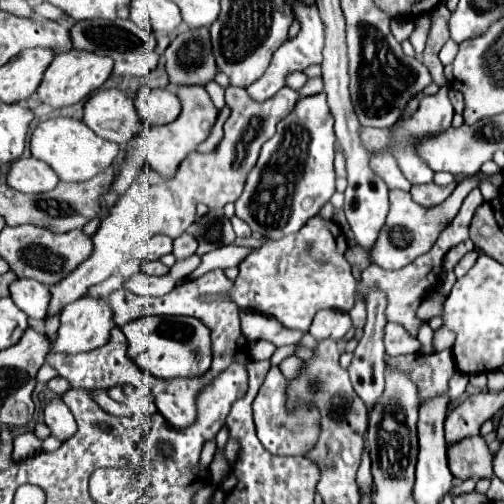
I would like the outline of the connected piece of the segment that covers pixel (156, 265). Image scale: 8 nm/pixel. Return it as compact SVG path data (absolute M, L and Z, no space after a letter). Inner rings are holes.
M155 260L155 262L143 262L141 270L145 274L149 274L149 276L165 276L165 274L169 274L169 268L165 264L161 264L159 260Z

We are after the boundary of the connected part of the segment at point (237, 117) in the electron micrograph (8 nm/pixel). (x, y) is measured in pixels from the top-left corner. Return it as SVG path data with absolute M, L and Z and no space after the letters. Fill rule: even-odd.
M228 87L225 90L225 102L231 108L231 116L223 124L223 140L217 144L217 148L205 154L189 154L181 162L173 178L159 178L155 170L147 170L147 166L143 166L129 190L109 210L107 218L101 220L99 230L93 234L91 256L81 266L77 266L75 272L63 278L63 282L57 282L49 288L51 302L47 316L59 314L65 304L85 296L91 286L107 280L121 266L121 262L127 260L129 244L149 240L155 234L165 234L169 238L181 236L195 222L197 204L207 204L207 208L215 210L223 208L229 202L235 202L243 192L247 174L253 170L259 158L261 146L269 138L273 138L277 122L293 110L299 98L299 92L283 88L273 98L265 102L255 102L247 96L245 88ZM253 118L259 118L259 122L251 122Z

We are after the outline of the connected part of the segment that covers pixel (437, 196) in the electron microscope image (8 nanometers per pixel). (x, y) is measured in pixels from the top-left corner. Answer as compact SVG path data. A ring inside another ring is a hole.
M461 174L461 176L455 178L455 182L449 184L449 186L437 186L435 182L413 186L413 188L411 188L411 196L413 196L413 200L415 200L417 204L421 204L421 206L437 206L437 204L441 204L447 196L451 196L455 184L463 182L465 178L469 178L469 176Z

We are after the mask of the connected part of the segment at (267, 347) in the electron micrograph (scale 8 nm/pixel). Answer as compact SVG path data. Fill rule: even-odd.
M259 340L259 344L251 348L253 360L269 360L269 358L273 356L273 352L275 352L275 346L271 346L271 344L265 342L265 340Z

